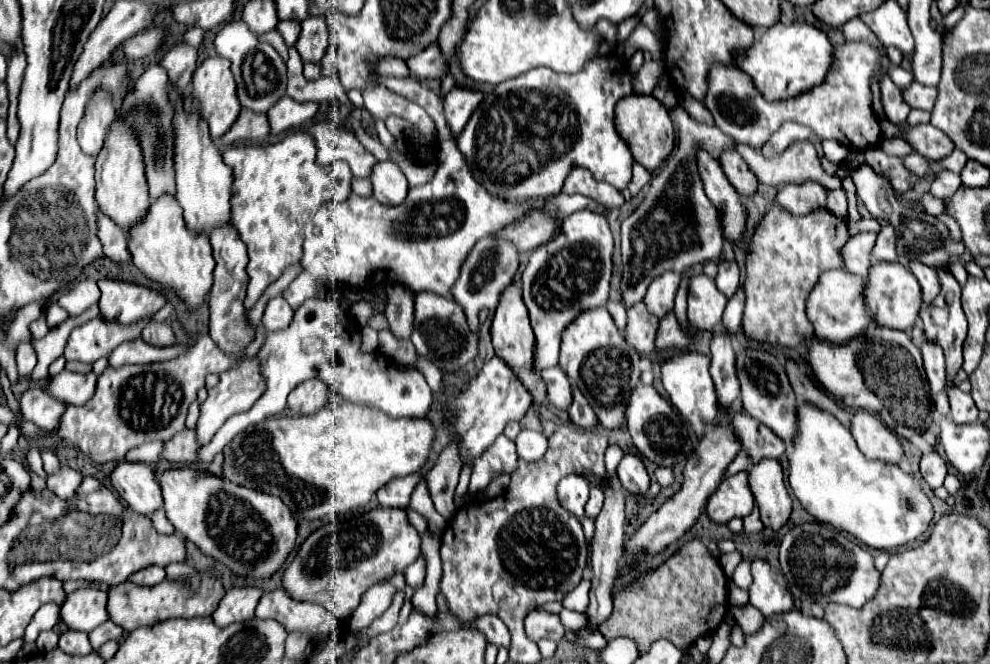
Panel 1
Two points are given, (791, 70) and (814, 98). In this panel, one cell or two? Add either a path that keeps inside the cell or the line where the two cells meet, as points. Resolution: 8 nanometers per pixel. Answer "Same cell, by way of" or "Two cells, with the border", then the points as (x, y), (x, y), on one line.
Two cells, with the border (734, 66), (753, 80), (753, 85), (757, 87), (767, 101), (784, 101), (798, 97), (825, 81), (825, 77), (828, 76), (832, 65), (834, 47)

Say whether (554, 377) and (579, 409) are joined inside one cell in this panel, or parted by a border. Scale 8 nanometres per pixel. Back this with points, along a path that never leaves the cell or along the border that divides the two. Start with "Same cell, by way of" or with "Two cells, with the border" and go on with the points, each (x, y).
Two cells, with the border (566, 410), (569, 408), (569, 405), (571, 405), (573, 400), (572, 384)

